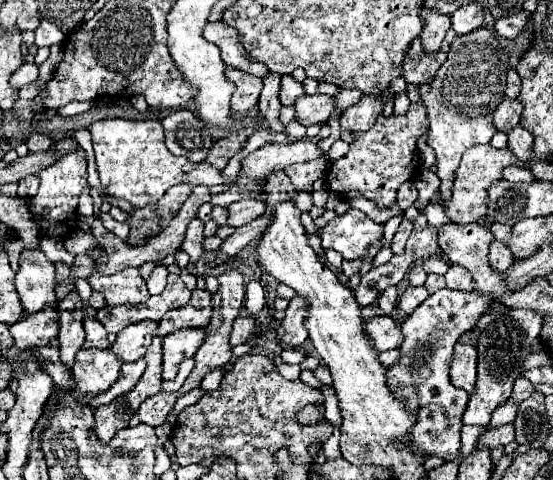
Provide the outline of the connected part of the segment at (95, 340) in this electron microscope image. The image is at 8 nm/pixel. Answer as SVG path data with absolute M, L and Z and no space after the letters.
M84 317L84 331L86 331L86 341L82 349L108 349L110 347L106 339L106 329L98 323L98 319Z

